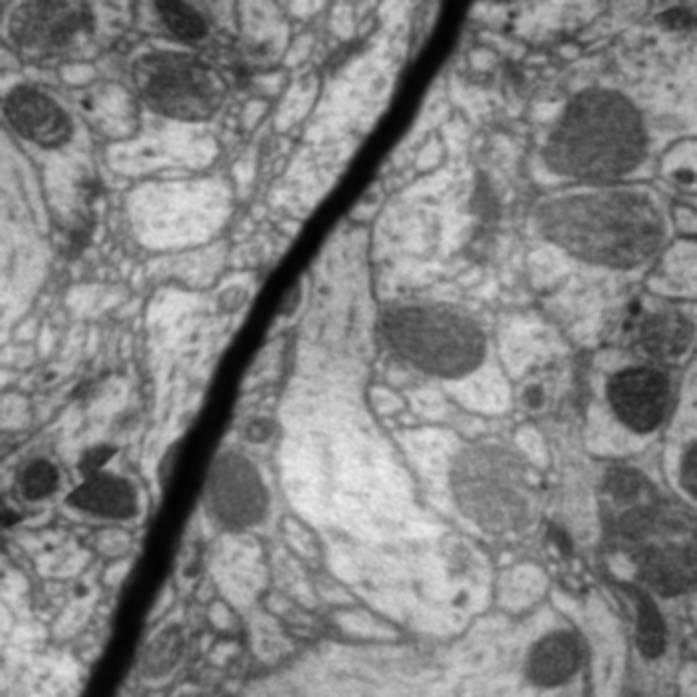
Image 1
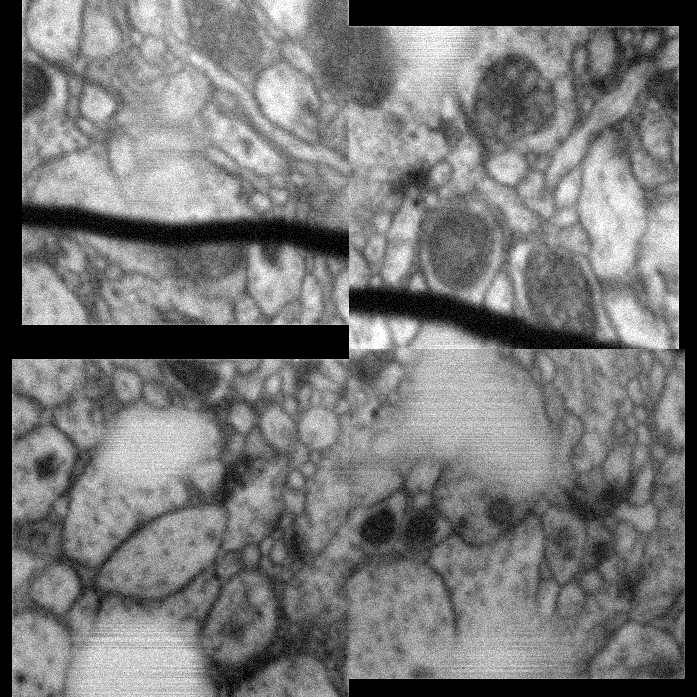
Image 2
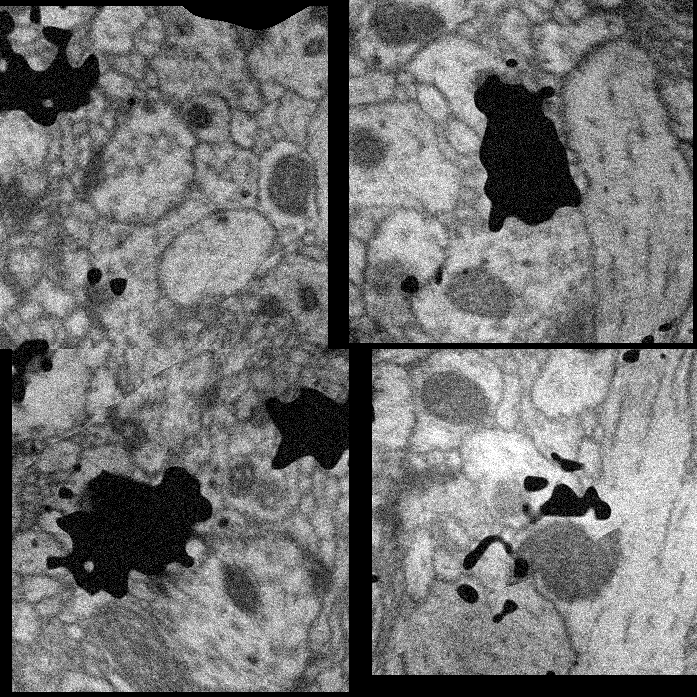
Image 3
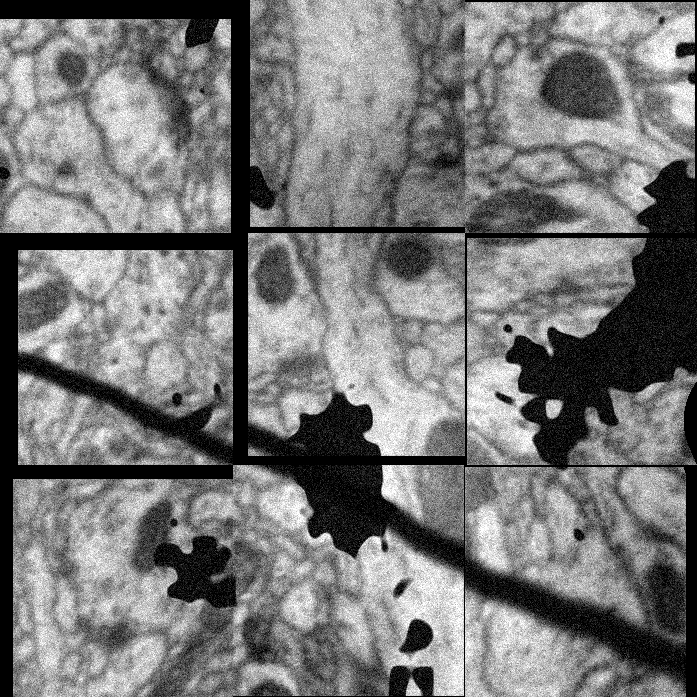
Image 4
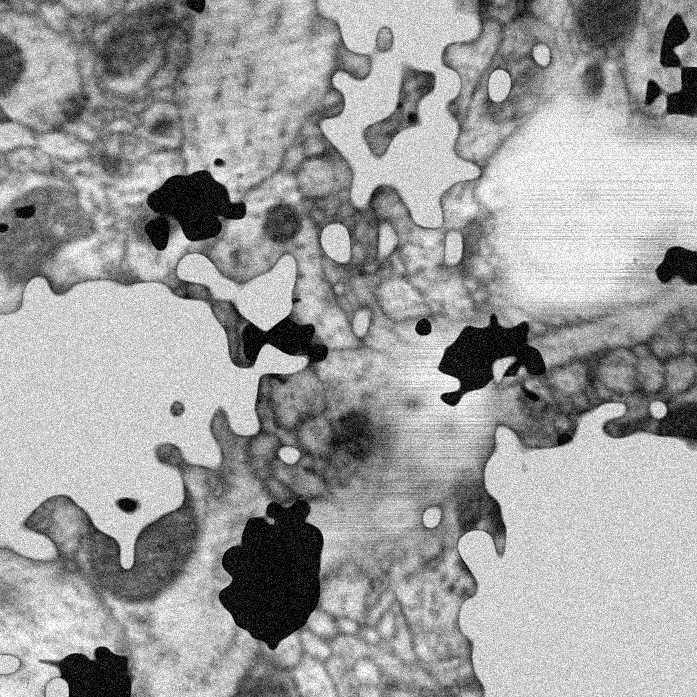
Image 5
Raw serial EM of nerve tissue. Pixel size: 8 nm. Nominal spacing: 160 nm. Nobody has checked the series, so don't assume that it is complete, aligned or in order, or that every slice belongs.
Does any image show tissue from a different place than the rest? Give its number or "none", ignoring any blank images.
2

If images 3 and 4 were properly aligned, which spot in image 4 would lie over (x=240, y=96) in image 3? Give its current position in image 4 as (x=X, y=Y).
(x=19, y=56)

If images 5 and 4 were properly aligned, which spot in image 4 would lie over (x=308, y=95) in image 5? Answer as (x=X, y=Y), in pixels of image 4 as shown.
(x=303, y=74)

